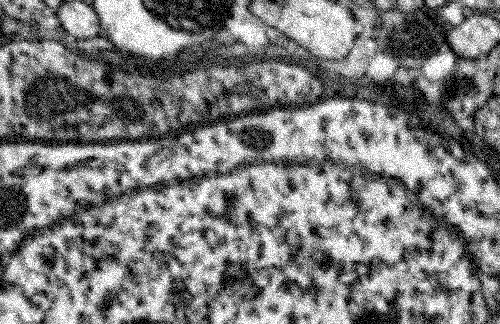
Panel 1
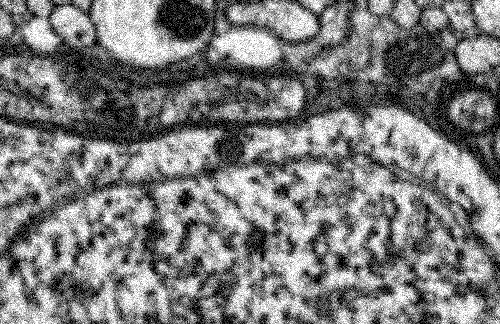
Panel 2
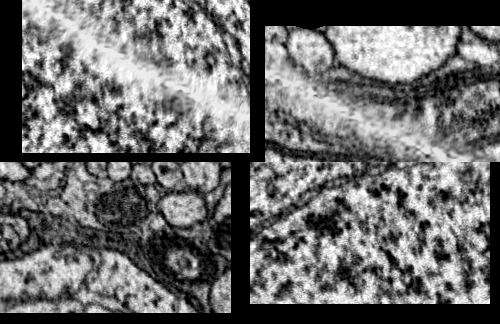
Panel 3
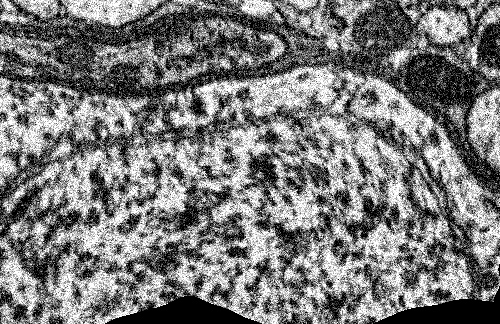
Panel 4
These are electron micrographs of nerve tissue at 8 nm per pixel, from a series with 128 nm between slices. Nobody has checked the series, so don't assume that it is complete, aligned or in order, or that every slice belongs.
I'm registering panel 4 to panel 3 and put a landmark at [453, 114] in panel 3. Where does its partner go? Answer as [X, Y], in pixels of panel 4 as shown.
[172, 53]

